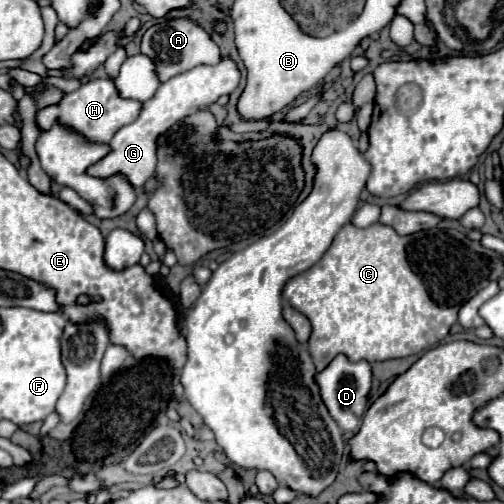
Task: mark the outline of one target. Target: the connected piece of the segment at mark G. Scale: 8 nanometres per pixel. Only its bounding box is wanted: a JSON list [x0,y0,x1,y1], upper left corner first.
[88,56,240,188]

